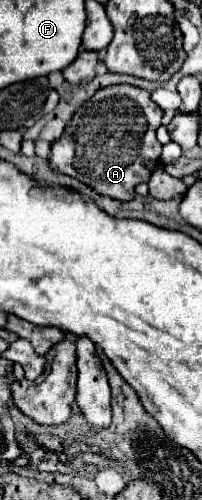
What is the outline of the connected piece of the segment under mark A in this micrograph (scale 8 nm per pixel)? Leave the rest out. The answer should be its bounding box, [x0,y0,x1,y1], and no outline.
[49,84,161,200]

